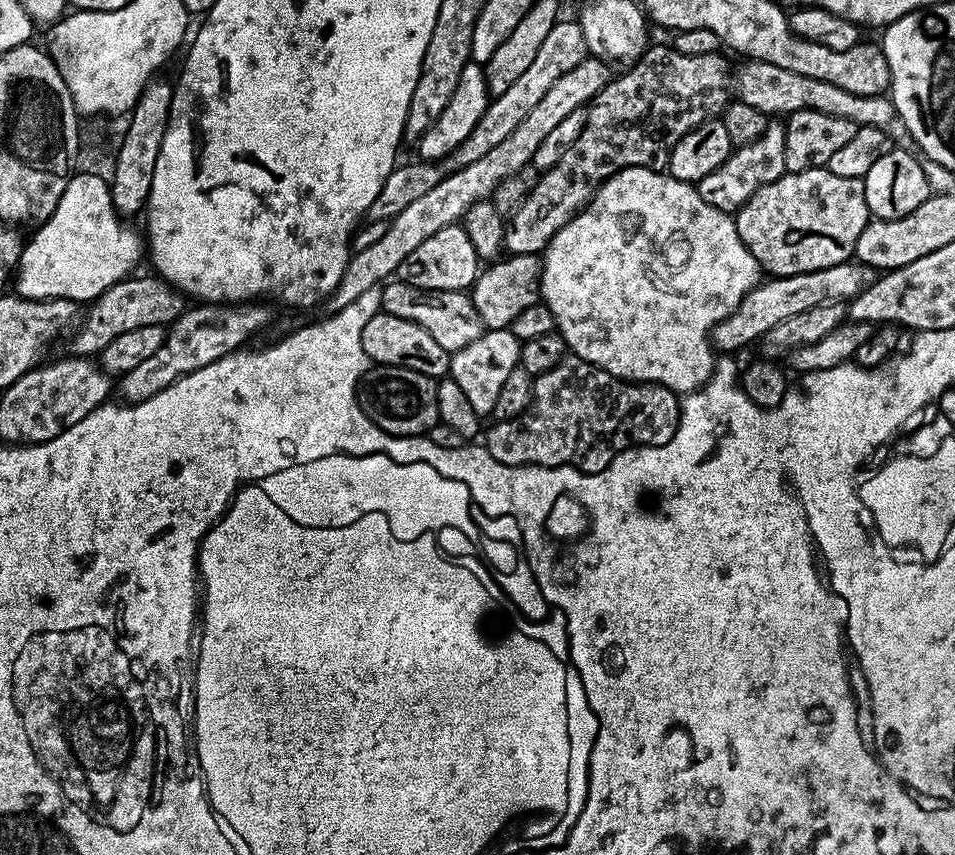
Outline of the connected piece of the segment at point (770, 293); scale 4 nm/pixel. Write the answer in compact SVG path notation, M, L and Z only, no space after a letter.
M849 262L839 264L838 266L826 266L826 270L814 270L806 274L794 274L793 276L778 276L765 279L748 291L746 298L742 298L740 305L725 320L716 324L716 327L710 333L711 343L721 353L735 353L735 348L744 348L747 344L755 345L760 337L766 334L766 330L778 326L778 322L786 322L786 318L794 318L794 314L802 314L802 310L810 310L814 306L829 302L852 301L855 296L862 294L862 290L869 288L876 281L876 278L877 273L873 269L867 268L866 265L859 262Z

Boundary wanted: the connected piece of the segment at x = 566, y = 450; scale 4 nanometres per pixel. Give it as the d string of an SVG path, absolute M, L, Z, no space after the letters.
M571 354L532 381L532 400L521 416L498 420L488 432L489 454L506 466L537 464L547 468L579 468L581 472L601 472L619 452L637 446L671 444L680 425L681 397L661 384L634 384L614 378L606 370Z

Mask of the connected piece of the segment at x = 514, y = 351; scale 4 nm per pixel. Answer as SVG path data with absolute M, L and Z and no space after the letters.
M507 328L485 330L474 342L470 342L462 350L451 353L448 370L450 378L458 382L458 387L466 393L470 407L481 418L491 417L494 402L498 402L498 394L506 378L520 363L521 340Z

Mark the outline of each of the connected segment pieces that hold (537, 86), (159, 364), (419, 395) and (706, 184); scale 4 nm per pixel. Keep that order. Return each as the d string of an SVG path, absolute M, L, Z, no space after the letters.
M561 18L557 20L554 30L550 30L550 35L542 41L542 47L538 50L538 55L534 57L534 63L519 76L518 82L514 82L514 85L510 86L504 94L493 97L486 114L479 119L478 126L474 128L462 146L445 157L442 165L429 161L414 160L412 164L401 163L393 168L390 175L387 176L386 182L383 183L378 197L368 207L367 219L370 222L391 221L398 213L410 206L411 202L422 198L423 194L432 190L446 172L456 172L488 154L507 135L514 132L518 122L522 122L526 118L526 114L530 114L530 110L534 110L534 106L538 106L539 100L550 91L550 86L554 86L554 82L558 82L564 74L570 74L570 70L574 70L574 66L581 64L588 55L586 38L582 38L579 23L575 19Z
M245 302L235 306L227 304L201 303L200 308L189 307L177 320L172 321L166 332L166 339L163 346L156 353L146 358L139 366L134 366L125 376L119 377L118 396L121 401L137 404L170 386L175 380L181 380L186 374L194 370L202 370L202 366L210 366L210 362L218 362L218 358L228 356L232 352L243 349L244 344L255 332L260 332L272 320L272 312L267 308L269 305L264 302Z
M369 367L356 387L361 410L384 432L392 436L424 436L440 424L437 381L426 374L405 368Z
M770 122L759 138L749 144L739 145L714 170L714 174L706 174L699 184L695 185L698 194L702 194L702 202L710 202L718 210L735 214L741 206L762 186L774 182L783 176L786 166L786 134L784 125L780 122Z

